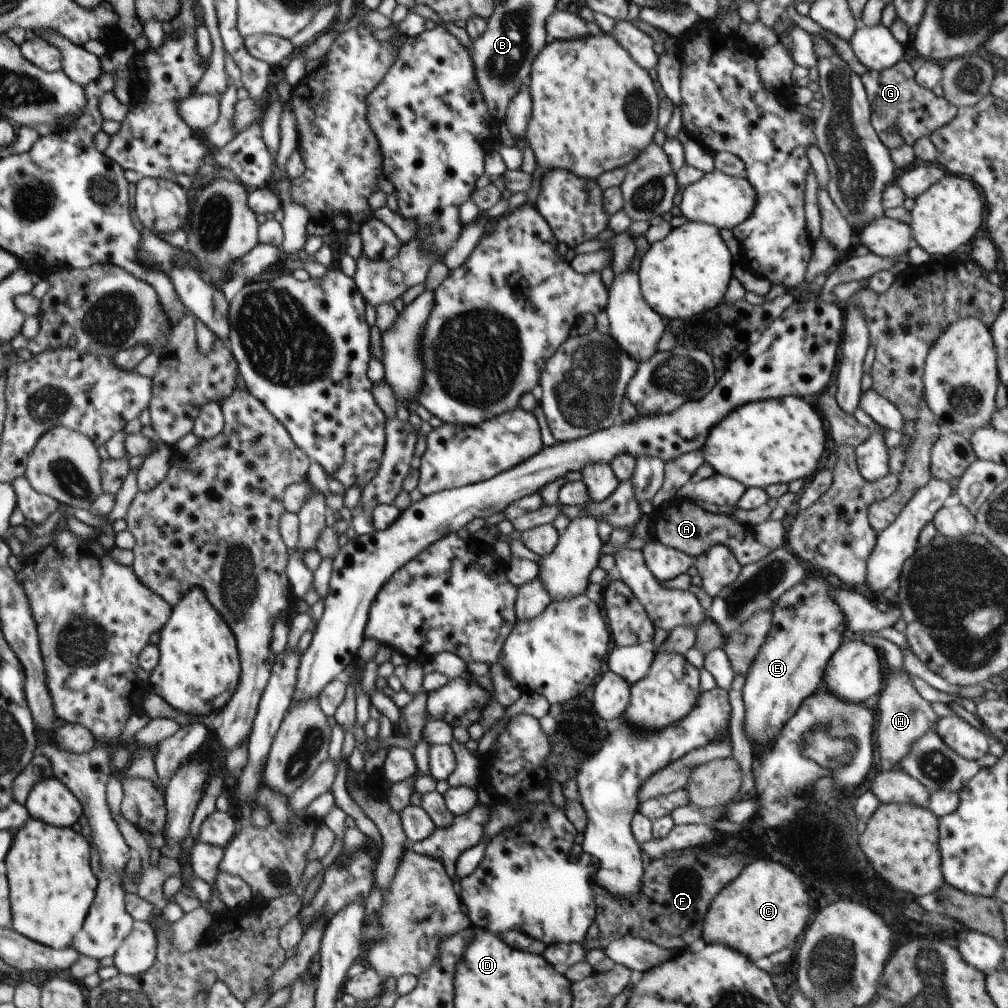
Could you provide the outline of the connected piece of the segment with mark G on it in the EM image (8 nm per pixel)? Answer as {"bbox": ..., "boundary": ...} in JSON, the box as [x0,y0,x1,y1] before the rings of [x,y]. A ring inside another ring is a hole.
{"bbox":[860,59,958,150],"boundary":[[[904,59],[881,72],[867,70],[860,79],[871,105],[872,127],[889,150],[896,150],[902,145],[913,146],[916,140],[930,137],[934,130],[939,130],[956,117],[958,108],[945,97],[938,98],[931,89],[919,86],[914,70]]]}

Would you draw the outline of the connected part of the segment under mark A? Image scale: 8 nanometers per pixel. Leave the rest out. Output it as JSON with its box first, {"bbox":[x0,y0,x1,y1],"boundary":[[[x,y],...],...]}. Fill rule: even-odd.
{"bbox":[651,499,787,567],"boundary":[[[688,499],[682,502],[682,506],[672,502],[668,508],[655,509],[651,517],[656,529],[655,540],[684,552],[695,560],[716,544],[722,544],[732,552],[741,567],[744,567],[763,560],[775,549],[786,547],[787,535],[781,521],[769,519],[746,532],[748,528],[739,524],[733,516],[711,514]]]}

